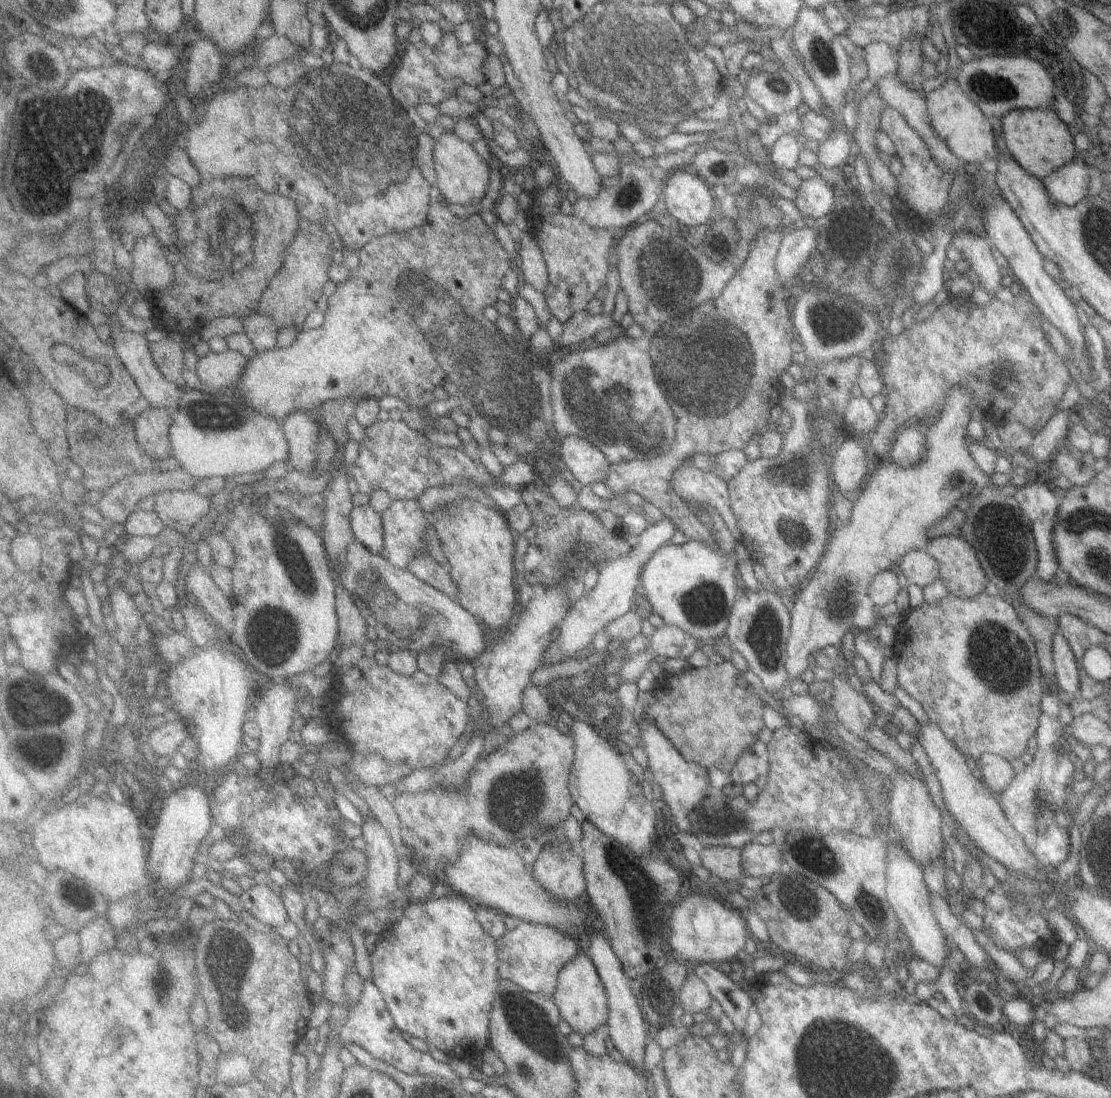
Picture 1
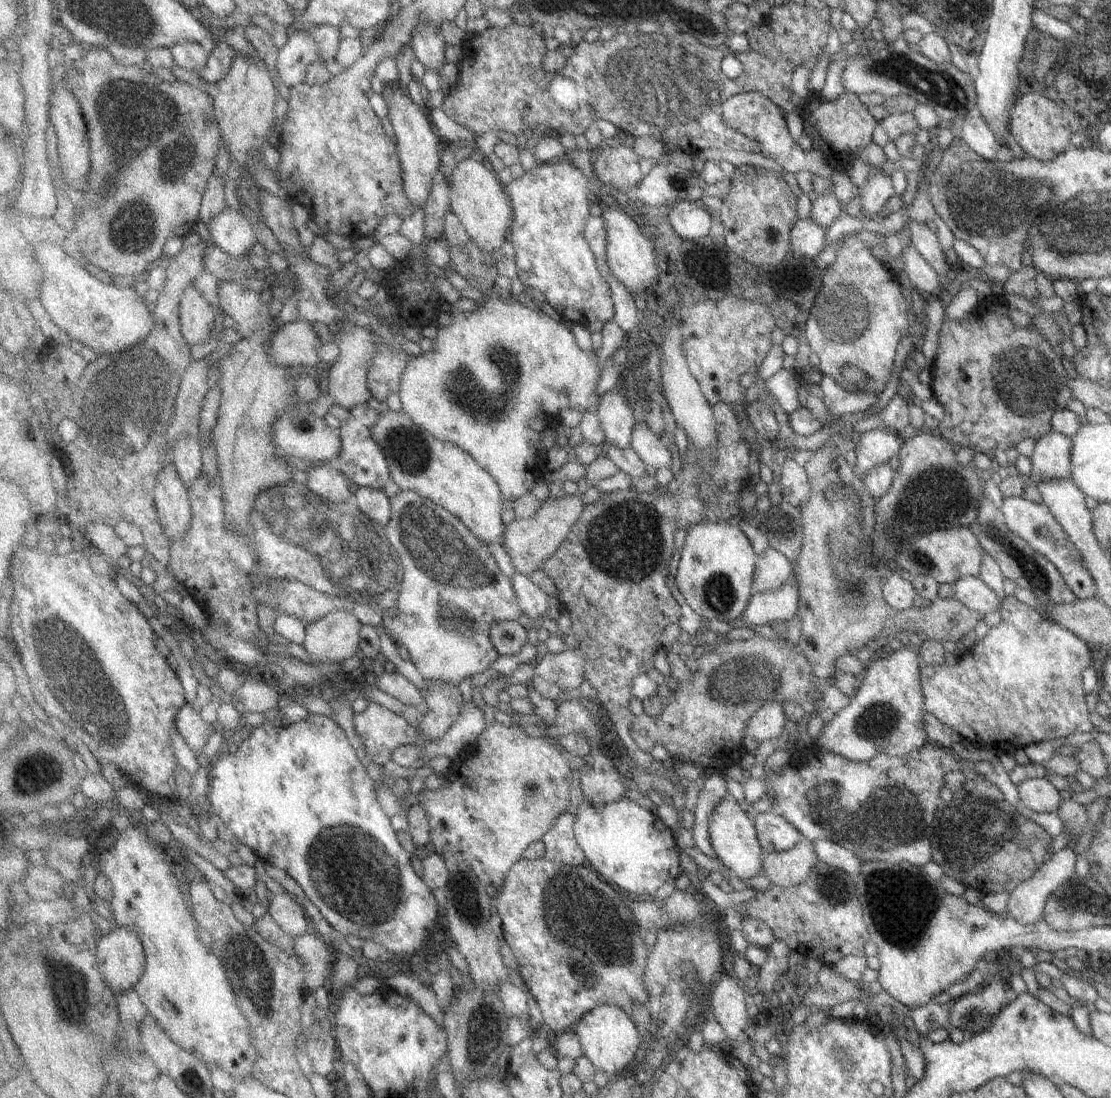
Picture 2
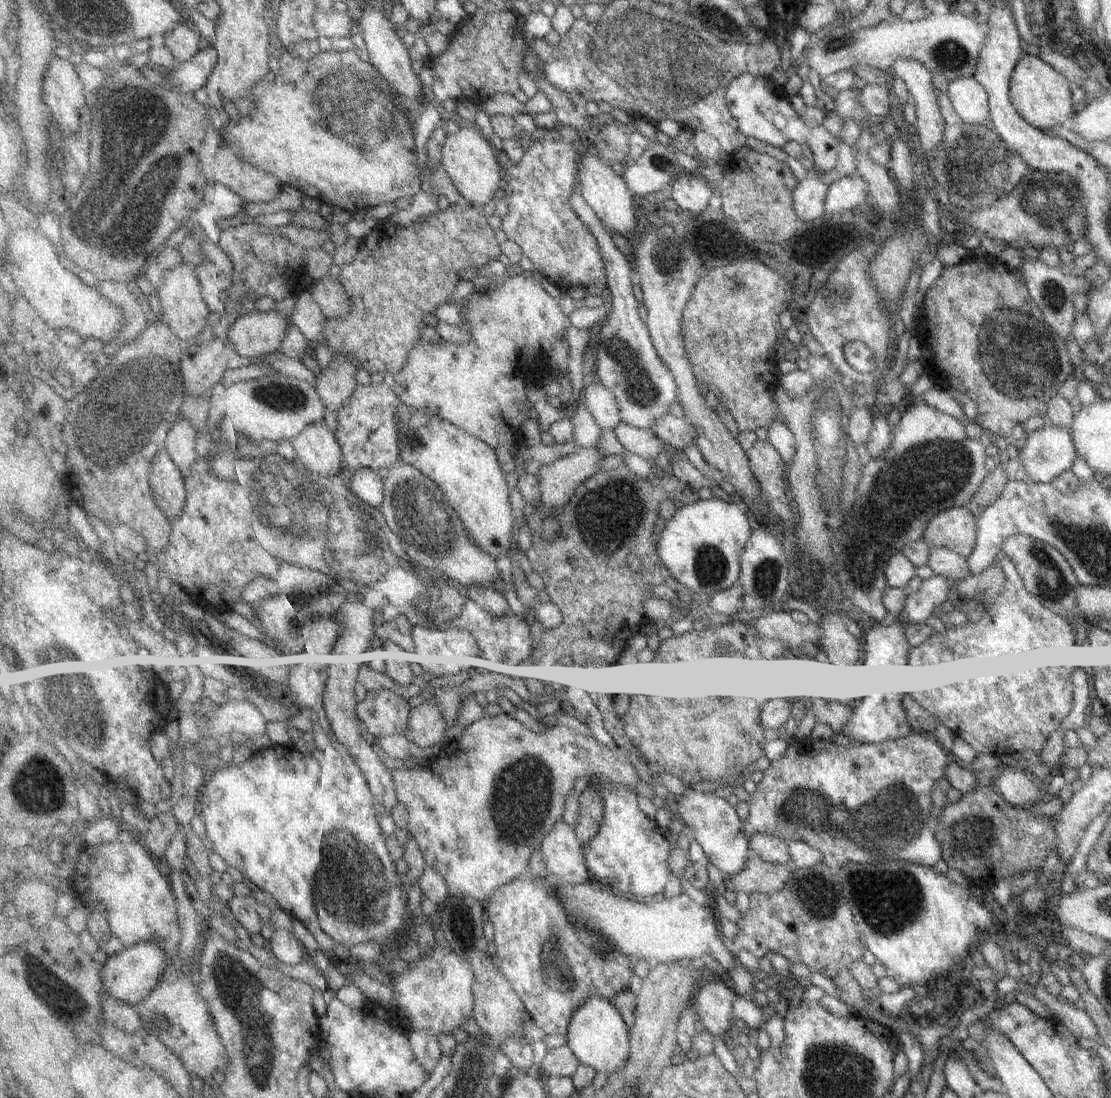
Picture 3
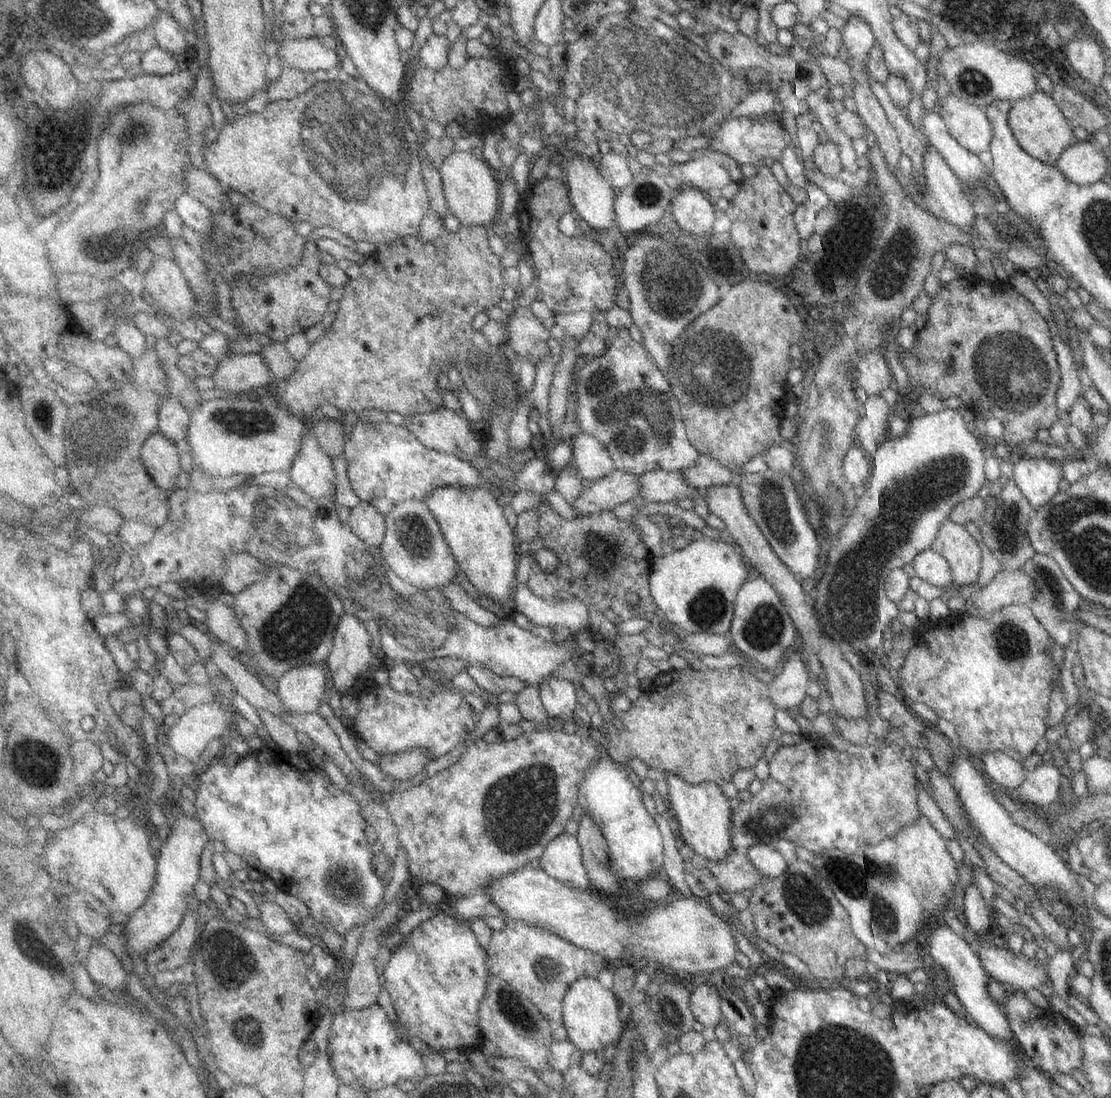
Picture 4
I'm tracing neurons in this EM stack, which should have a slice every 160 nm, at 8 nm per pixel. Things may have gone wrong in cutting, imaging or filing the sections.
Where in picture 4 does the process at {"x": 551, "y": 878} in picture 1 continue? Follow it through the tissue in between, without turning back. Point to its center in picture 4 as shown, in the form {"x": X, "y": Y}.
{"x": 565, "y": 862}

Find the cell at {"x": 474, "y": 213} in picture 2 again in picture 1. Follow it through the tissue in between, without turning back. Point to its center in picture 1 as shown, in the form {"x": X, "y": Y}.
{"x": 463, "y": 176}

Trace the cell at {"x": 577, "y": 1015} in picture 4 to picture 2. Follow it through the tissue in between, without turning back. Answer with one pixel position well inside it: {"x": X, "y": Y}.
{"x": 610, "y": 1038}

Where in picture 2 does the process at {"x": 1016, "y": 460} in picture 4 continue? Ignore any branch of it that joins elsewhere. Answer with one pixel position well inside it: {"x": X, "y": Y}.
{"x": 1050, "y": 460}

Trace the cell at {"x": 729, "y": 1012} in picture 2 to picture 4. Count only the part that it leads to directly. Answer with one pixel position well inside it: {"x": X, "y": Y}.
{"x": 706, "y": 1001}

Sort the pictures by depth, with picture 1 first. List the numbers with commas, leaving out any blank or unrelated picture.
1, 4, 3, 2

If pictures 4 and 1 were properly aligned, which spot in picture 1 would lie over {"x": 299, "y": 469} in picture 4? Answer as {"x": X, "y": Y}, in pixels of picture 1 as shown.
{"x": 298, "y": 461}

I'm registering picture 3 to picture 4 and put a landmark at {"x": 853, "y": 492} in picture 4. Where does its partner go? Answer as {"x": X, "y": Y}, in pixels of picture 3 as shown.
{"x": 850, "y": 458}

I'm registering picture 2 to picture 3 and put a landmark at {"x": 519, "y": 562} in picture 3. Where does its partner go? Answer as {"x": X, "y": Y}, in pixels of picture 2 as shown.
{"x": 521, "y": 582}

